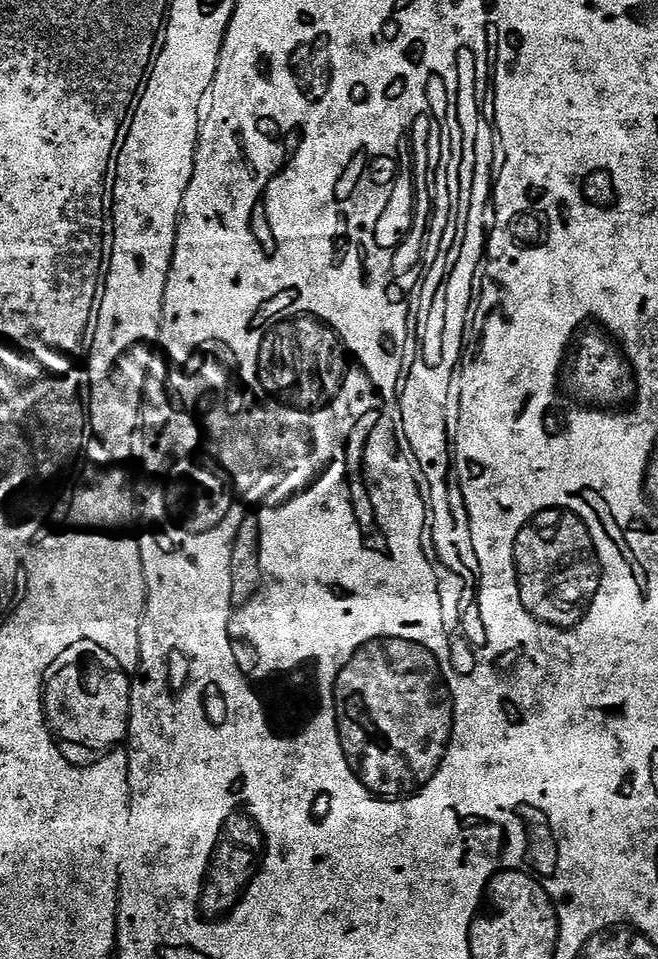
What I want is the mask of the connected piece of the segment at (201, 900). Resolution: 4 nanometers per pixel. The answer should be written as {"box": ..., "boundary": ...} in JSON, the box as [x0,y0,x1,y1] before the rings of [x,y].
{"box":[195,802,264,926],"boundary":[[[244,802],[236,803],[238,816],[230,816],[224,828],[224,836],[218,836],[213,841],[212,851],[209,853],[209,861],[204,863],[204,876],[198,878],[198,886],[195,891],[196,896],[196,920],[206,926],[220,926],[218,916],[226,914],[222,908],[222,898],[226,896],[242,896],[246,898],[247,892],[255,885],[258,876],[258,864],[256,860],[262,860],[264,850],[258,846],[258,836],[252,832],[252,820],[240,816],[240,812],[246,807]]]}

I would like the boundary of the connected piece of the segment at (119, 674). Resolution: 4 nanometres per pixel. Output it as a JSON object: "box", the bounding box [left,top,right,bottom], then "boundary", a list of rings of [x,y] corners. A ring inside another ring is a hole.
{"box":[44,668,132,768],"boundary":[[[64,668],[53,671],[47,677],[44,686],[44,719],[48,721],[48,729],[60,746],[60,753],[78,768],[88,768],[91,764],[99,764],[103,756],[117,751],[128,739],[128,723],[130,722],[130,706],[132,705],[132,680],[124,670],[108,672],[97,680],[88,681],[76,668]]]}

